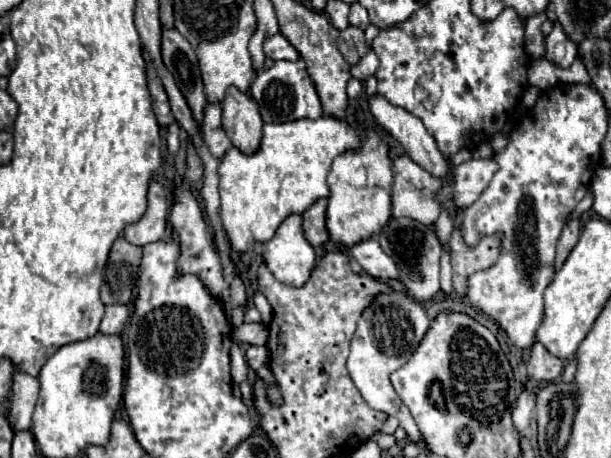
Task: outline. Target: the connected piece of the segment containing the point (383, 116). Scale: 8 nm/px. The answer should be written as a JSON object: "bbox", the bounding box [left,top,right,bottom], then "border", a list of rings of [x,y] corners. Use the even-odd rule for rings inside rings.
{"bbox":[369,96,449,178],"border":[[[373,96],[369,98],[369,108],[375,116],[375,120],[405,148],[405,154],[415,160],[417,164],[421,164],[421,168],[425,168],[429,174],[437,176],[437,178],[445,178],[449,174],[449,160],[437,150],[437,144],[433,140],[433,136],[425,130],[425,126],[421,124],[421,120],[417,120],[415,116],[411,116],[409,112],[405,112],[403,108],[397,108],[393,104],[389,104],[383,96]]]}

